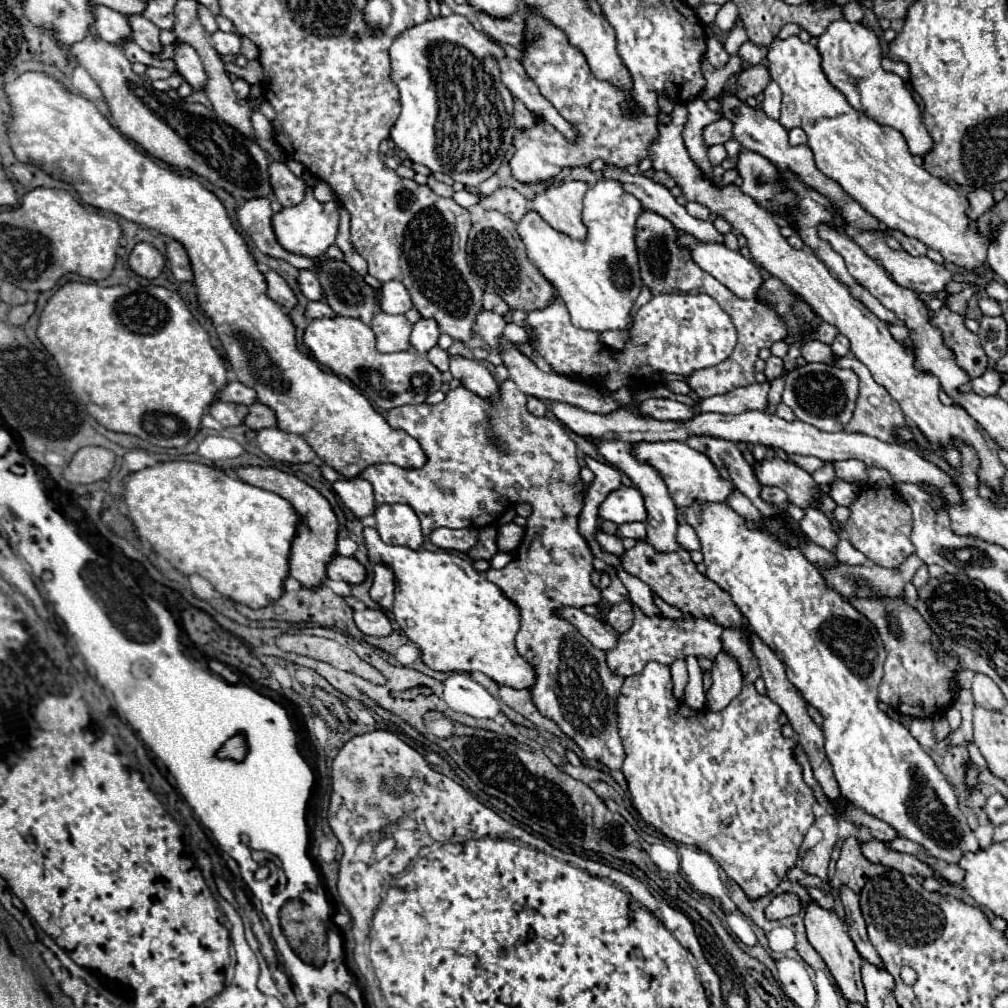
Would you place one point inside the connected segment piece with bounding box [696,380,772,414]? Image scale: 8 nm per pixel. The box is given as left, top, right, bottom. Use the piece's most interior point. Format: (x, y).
(754, 397)

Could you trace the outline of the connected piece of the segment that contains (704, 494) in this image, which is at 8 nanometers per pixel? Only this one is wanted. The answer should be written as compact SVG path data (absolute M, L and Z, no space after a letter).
M640 442L634 446L634 454L660 472L678 510L684 510L694 500L726 502L736 490L736 484L730 478L722 478L706 454L696 454L696 450L688 448L684 442Z

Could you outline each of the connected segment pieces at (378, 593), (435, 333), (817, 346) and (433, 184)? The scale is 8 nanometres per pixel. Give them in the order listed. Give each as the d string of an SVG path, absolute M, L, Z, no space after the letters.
M384 562L374 564L374 580L370 588L370 596L374 602L378 602L384 608L390 608L394 602L394 588L396 588L396 578L392 566Z
M420 318L414 324L410 342L412 342L412 348L416 352L424 354L438 344L438 338L440 338L440 328L436 326L436 320L434 318Z
M810 340L810 342L800 346L800 356L806 362L828 362L832 352L830 352L828 344L824 344L820 340Z
M428 176L428 186L430 186L430 188L432 188L432 190L438 194L438 196L444 196L444 198L450 198L450 196L454 194L452 186L438 182L434 176Z

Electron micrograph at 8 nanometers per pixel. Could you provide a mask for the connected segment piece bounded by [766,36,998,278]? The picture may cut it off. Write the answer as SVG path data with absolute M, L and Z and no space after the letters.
M790 36L786 40L774 38L768 46L768 70L770 76L778 82L782 90L782 108L780 108L780 124L786 130L802 128L808 136L808 146L814 152L816 168L824 172L828 178L836 180L844 192L848 192L868 214L880 220L890 230L900 230L902 234L920 240L932 250L938 250L946 262L952 262L964 270L972 270L978 278L984 278L988 272L986 252L988 242L992 242L992 234L996 234L996 222L990 222L986 232L978 230L978 220L968 216L970 202L950 184L940 178L930 176L922 166L914 162L914 156L904 142L904 136L898 130L888 130L888 126L880 126L876 120L868 118L864 112L848 106L848 100L840 90L836 90L828 78L824 78L824 70L820 66L820 52L810 42L802 42L798 36Z

